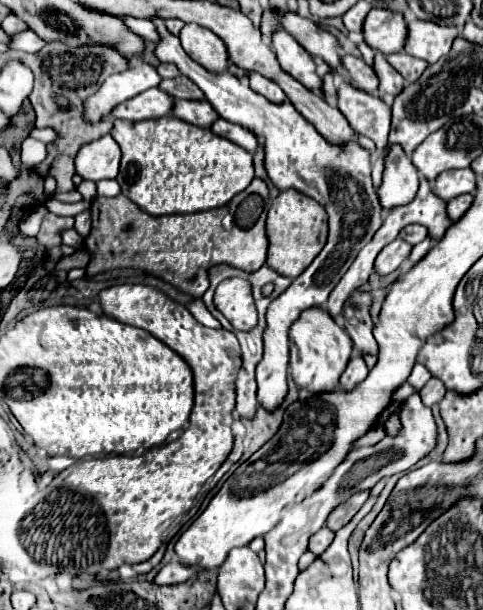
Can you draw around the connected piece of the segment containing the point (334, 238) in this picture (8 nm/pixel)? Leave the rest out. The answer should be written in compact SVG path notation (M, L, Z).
M151 19L157 25L161 43L155 49L159 61L175 63L179 71L189 77L207 97L211 107L219 117L235 121L257 135L265 153L265 171L271 183L279 189L295 189L311 199L315 199L329 215L329 239L313 263L283 291L267 311L265 329L265 355L257 367L257 399L265 409L275 409L287 395L287 363L289 363L289 327L301 311L323 305L331 289L339 283L345 271L351 267L357 253L371 241L373 233L381 227L383 207L377 197L377 189L371 181L371 153L357 141L351 143L329 143L323 135L287 101L281 105L269 103L235 75L209 73L205 67L195 63L181 47L179 39L169 35L163 19Z

